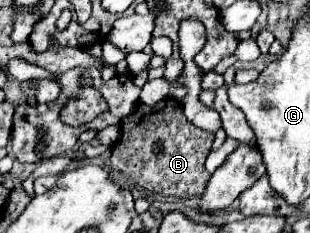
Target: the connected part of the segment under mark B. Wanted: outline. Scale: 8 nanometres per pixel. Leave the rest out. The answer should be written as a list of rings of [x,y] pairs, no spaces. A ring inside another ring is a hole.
[[[163,99],[161,103],[157,103],[155,107],[147,107],[147,105],[139,105],[129,117],[125,117],[121,121],[121,137],[119,141],[113,145],[111,151],[111,167],[125,173],[127,177],[131,177],[139,187],[151,191],[151,193],[159,193],[165,197],[199,197],[203,195],[203,189],[209,181],[209,171],[205,169],[205,159],[211,151],[215,135],[209,131],[203,131],[199,127],[195,127],[193,123],[189,123],[183,115],[183,107],[171,99]],[[161,141],[161,151],[157,151],[157,143]]]

